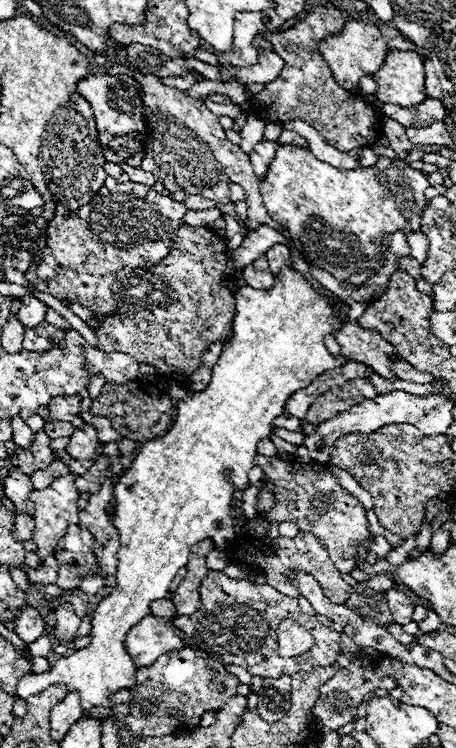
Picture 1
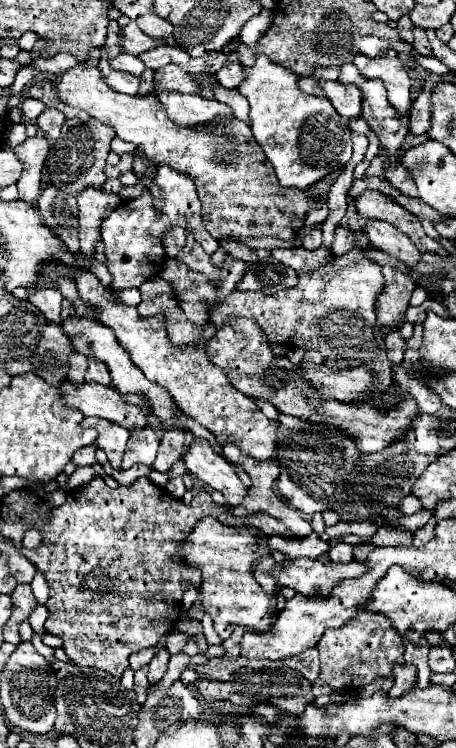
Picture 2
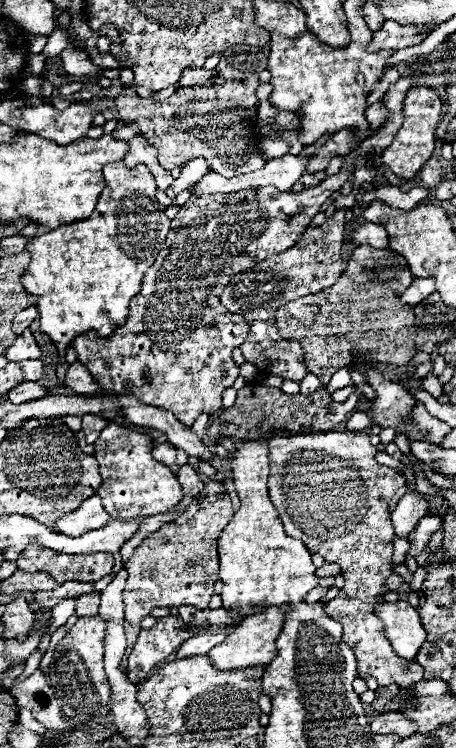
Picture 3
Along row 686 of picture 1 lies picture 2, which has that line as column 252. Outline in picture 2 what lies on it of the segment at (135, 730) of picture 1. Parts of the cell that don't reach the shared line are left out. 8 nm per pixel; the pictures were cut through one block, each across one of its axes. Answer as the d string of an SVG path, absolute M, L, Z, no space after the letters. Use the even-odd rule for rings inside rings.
M76 64L76 68L68 68L68 70L60 72L54 78L54 82L56 82L56 94L66 106L80 108L80 110L88 112L92 118L110 124L124 142L136 144L136 148L148 158L148 164L152 164L154 168L170 166L176 172L192 176L192 180L196 184L198 198L202 202L204 228L214 238L232 234L232 236L254 236L254 238L272 236L272 238L290 240L304 226L304 216L310 208L310 198L298 188L280 186L272 164L264 156L260 144L254 140L252 130L246 122L232 118L232 120L216 120L210 124L198 124L192 128L178 126L172 120L168 120L162 104L156 100L154 94L140 98L140 96L124 96L120 92L112 92L112 88L108 88L108 84L104 84L100 70L92 68L88 64Z

